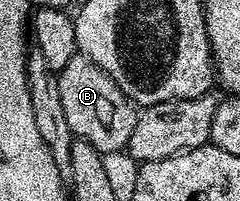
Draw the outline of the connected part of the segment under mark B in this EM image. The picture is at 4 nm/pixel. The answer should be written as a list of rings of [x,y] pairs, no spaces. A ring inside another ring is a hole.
[[[79,51],[70,59],[67,67],[59,70],[57,82],[63,115],[67,115],[67,127],[71,127],[76,140],[91,143],[91,147],[95,147],[101,154],[119,151],[128,146],[131,131],[135,131],[139,109],[118,87],[115,79],[107,75],[107,71],[91,63],[91,59]]]

